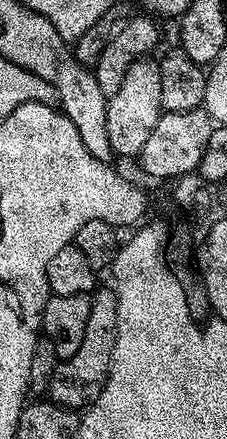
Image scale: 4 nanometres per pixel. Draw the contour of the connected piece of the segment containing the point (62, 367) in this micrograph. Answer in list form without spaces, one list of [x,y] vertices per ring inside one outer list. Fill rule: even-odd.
[[[111,286],[103,287],[92,295],[90,321],[86,321],[86,337],[82,337],[82,345],[78,345],[69,359],[57,362],[56,371],[52,374],[51,398],[73,409],[83,408],[98,398],[112,371],[114,341],[118,337],[118,301]]]

